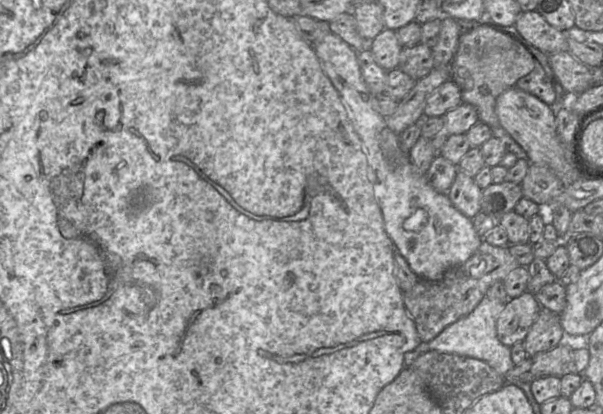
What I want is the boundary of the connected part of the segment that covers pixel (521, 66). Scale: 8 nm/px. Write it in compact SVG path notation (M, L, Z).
M473 22L462 32L456 52L449 65L450 79L458 86L462 102L472 105L480 122L498 127L497 97L515 86L517 81L534 69L534 57L520 42L490 24Z

